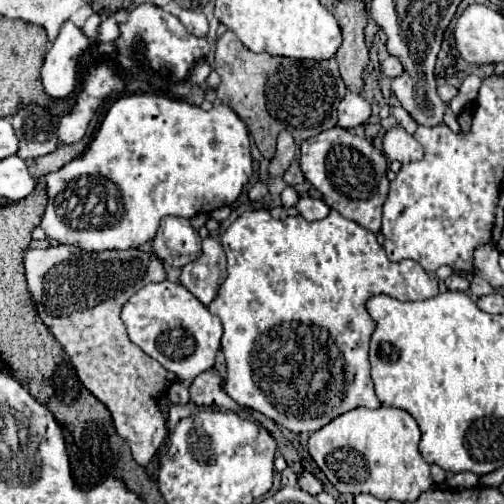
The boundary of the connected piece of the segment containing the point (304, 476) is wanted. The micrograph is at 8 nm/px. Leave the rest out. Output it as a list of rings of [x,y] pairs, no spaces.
[[[301,471],[297,483],[299,483],[299,487],[301,487],[303,491],[307,491],[307,493],[311,493],[311,495],[321,493],[321,489],[323,489],[323,485],[321,485],[309,471]]]

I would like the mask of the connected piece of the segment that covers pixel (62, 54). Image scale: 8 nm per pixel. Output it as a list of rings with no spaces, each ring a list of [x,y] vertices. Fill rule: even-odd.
[[[65,21],[45,55],[41,69],[43,87],[51,97],[67,97],[75,87],[77,61],[89,47],[87,35],[73,21]]]

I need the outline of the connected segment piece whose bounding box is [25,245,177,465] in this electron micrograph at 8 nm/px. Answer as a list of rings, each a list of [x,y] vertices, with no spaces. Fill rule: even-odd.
[[[51,245],[47,249],[27,251],[25,271],[27,271],[27,285],[35,299],[39,317],[67,351],[83,385],[111,411],[115,429],[129,443],[133,459],[139,465],[147,465],[167,435],[165,419],[157,407],[157,397],[161,397],[169,389],[169,385],[177,379],[175,375],[165,371],[155,359],[143,353],[135,343],[131,343],[131,339],[127,337],[125,323],[121,321],[119,315],[129,297],[135,295],[141,287],[145,287],[147,283],[165,281],[165,267],[161,259],[143,253],[139,249],[89,253],[75,245]]]

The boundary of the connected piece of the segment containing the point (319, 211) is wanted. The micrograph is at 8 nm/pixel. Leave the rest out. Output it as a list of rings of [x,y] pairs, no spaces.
[[[311,197],[299,199],[299,203],[295,205],[295,209],[297,209],[299,215],[303,215],[307,221],[323,219],[323,217],[329,215],[329,211],[331,211],[331,209],[325,205],[323,199],[311,199]]]

